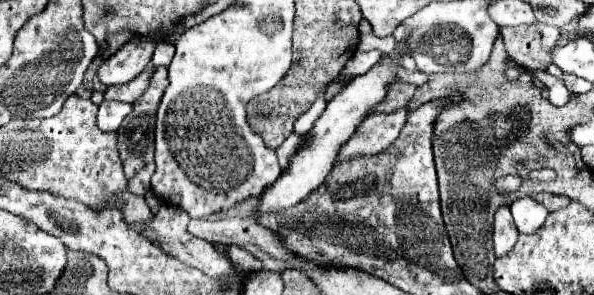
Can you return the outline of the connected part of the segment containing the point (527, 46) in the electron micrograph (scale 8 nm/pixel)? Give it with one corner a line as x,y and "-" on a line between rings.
536,26
502,28
502,38
508,56
524,68
544,68
550,64
550,54
540,48
540,32

